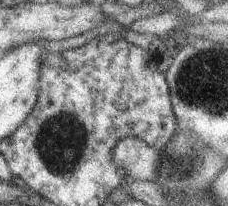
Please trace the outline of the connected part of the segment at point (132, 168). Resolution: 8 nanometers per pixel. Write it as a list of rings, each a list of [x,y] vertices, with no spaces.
[[[137,137],[123,138],[113,148],[113,161],[130,180],[154,182],[161,162],[161,151]]]

